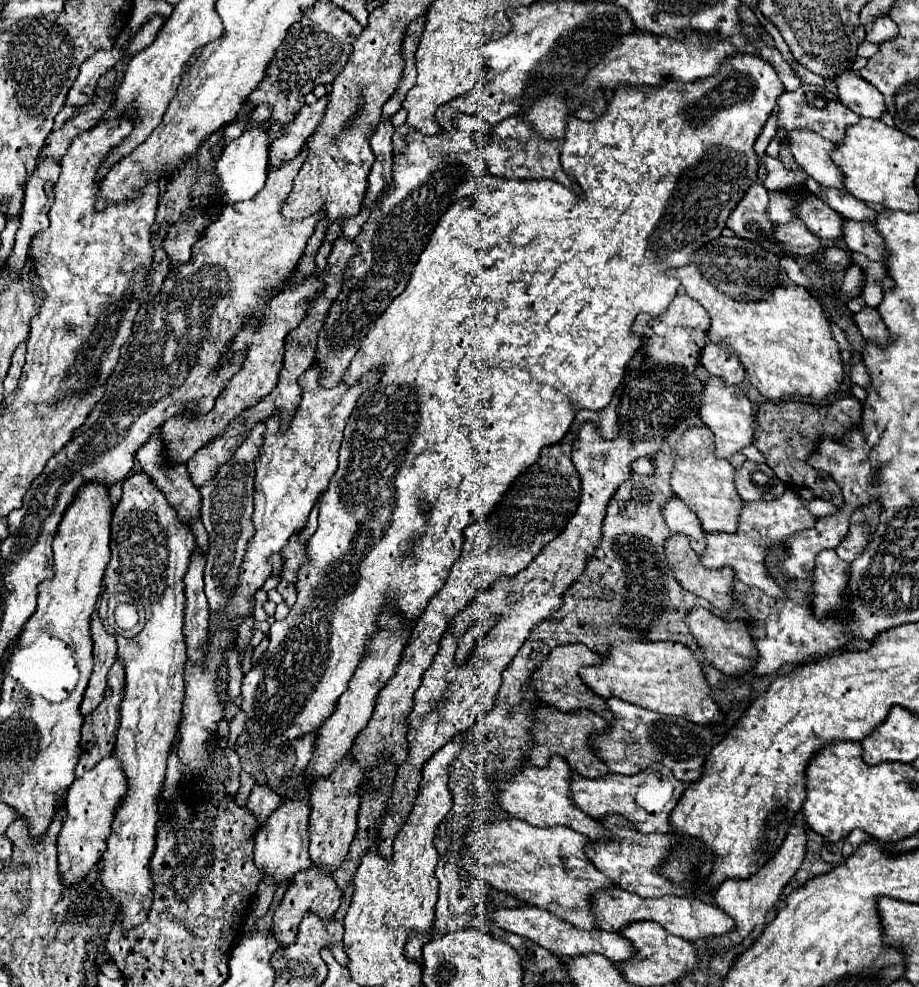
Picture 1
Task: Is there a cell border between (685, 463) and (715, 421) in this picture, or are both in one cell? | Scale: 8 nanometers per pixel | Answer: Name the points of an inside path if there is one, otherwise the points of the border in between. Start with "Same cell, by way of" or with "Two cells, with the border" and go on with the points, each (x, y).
Two cells, with the border (701, 424), (708, 427), (714, 434), (714, 455), (727, 459)

